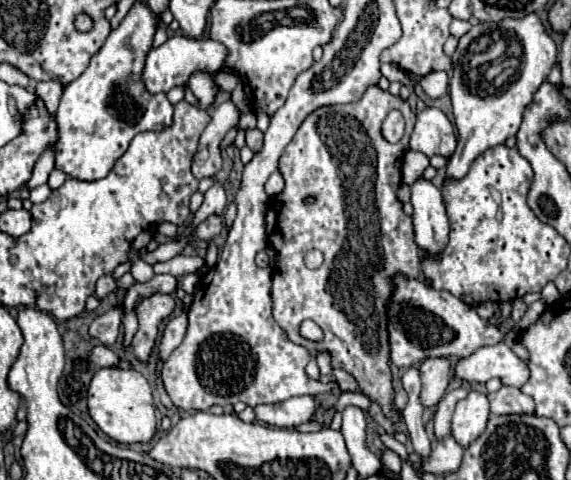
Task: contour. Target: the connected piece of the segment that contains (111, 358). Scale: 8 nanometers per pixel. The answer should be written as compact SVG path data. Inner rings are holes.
M98 344L98 346L94 346L92 350L90 350L90 354L88 354L88 358L86 358L88 362L92 362L92 364L96 364L96 366L118 366L118 362L120 362L120 358L110 350L110 348L106 348L106 346L102 346L102 344Z

